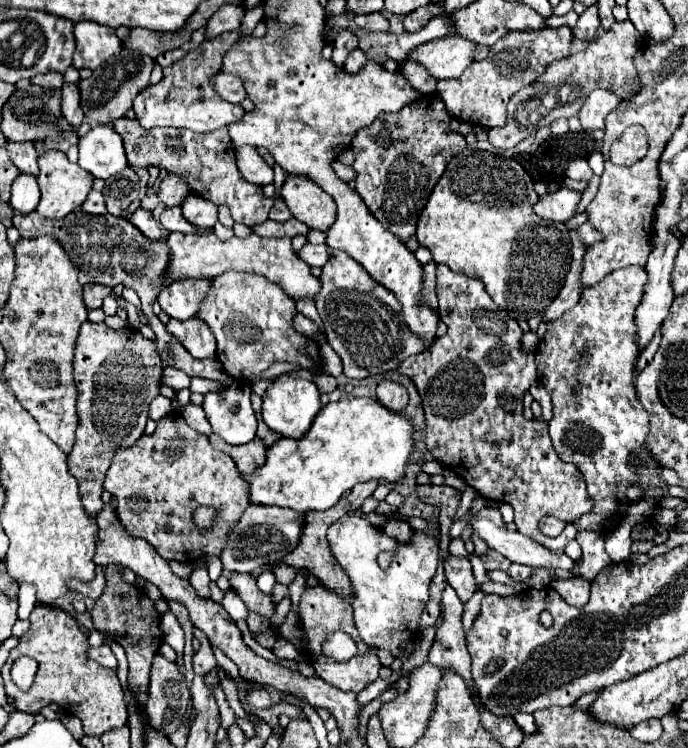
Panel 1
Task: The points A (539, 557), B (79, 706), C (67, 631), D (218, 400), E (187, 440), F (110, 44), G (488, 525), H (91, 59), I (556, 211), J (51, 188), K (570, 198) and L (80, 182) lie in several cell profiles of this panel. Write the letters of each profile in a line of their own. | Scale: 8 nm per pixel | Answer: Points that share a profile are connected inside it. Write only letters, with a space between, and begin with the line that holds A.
A G
B C
D
E
F H
I K
J L

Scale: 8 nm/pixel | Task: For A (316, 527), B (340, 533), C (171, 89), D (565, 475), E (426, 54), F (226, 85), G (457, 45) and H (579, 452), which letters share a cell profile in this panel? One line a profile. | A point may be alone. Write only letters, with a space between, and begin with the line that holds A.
A
B
C
D
E G
F
H

